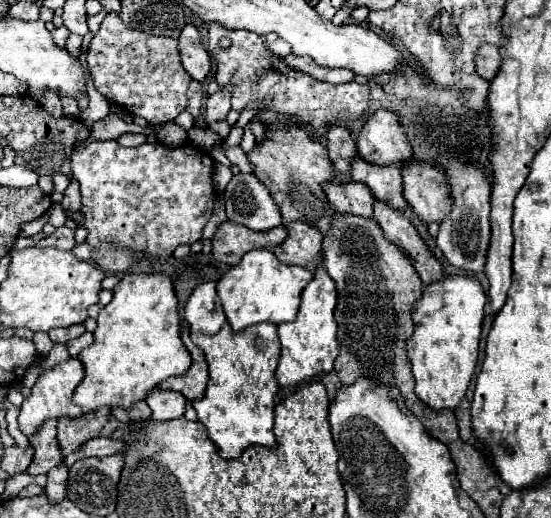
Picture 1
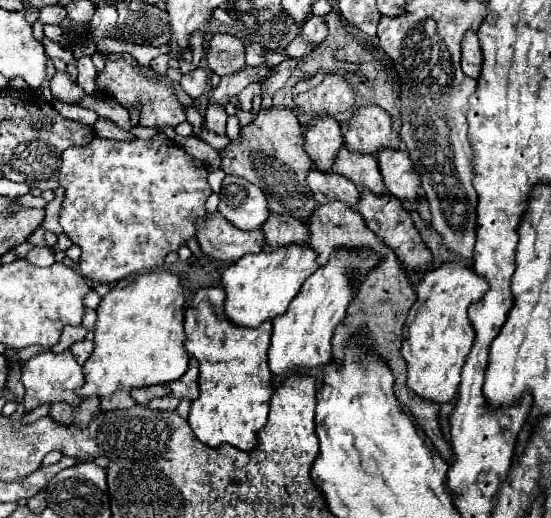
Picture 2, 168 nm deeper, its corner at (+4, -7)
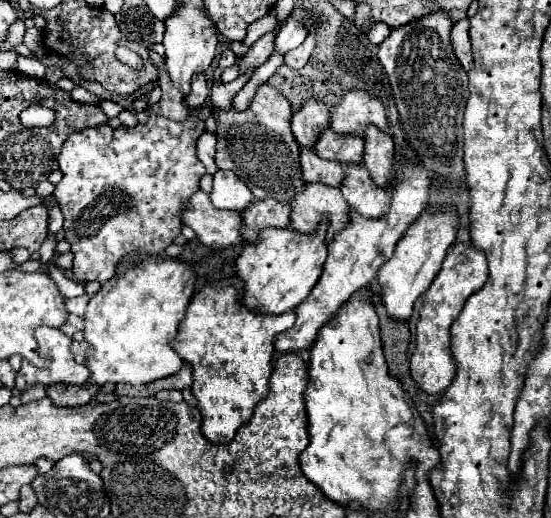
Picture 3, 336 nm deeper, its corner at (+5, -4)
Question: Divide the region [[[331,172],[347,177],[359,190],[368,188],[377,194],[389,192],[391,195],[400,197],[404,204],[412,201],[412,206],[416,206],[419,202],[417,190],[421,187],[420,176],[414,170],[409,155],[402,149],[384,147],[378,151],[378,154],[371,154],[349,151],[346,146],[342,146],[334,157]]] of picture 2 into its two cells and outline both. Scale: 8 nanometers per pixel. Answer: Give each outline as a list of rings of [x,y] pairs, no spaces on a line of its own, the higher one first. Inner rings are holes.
[[[342,146],[334,157],[331,172],[347,177],[359,190],[368,188],[373,193],[382,194],[387,190],[377,166],[375,154],[349,151]]]
[[[384,147],[375,157],[387,192],[400,197],[404,204],[412,201],[412,206],[416,206],[419,202],[417,190],[421,187],[421,180],[409,155],[399,148]]]

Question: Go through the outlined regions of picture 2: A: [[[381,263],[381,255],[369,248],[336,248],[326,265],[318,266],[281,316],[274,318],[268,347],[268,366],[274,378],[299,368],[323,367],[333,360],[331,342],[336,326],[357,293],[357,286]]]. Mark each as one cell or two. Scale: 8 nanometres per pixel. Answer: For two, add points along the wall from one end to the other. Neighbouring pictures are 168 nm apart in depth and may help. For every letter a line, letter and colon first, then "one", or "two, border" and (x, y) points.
A: one

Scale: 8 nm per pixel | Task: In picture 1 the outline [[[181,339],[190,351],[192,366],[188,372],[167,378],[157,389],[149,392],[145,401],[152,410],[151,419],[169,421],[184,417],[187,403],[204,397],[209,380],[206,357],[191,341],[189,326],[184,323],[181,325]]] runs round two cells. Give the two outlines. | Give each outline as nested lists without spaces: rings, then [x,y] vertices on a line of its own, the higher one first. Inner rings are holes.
[[[184,323],[181,325],[181,339],[190,351],[192,366],[182,375],[167,378],[157,389],[180,392],[188,401],[194,402],[204,397],[209,380],[208,363],[204,352],[191,341],[189,326]]]
[[[162,389],[150,391],[145,401],[152,410],[151,419],[159,421],[184,417],[187,403],[190,402],[180,392]]]

